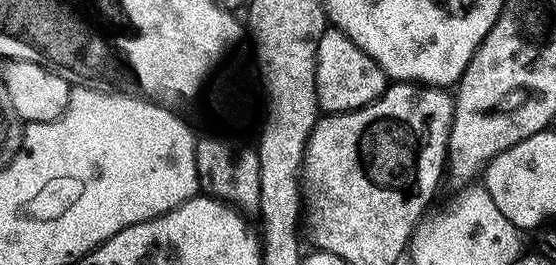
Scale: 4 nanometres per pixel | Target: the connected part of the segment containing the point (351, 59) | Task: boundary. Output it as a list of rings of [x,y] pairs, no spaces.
[[[327,28],[320,36],[320,44],[316,48],[316,96],[319,111],[327,114],[348,112],[356,108],[364,108],[372,104],[383,94],[388,85],[384,68],[368,56],[344,32]]]

